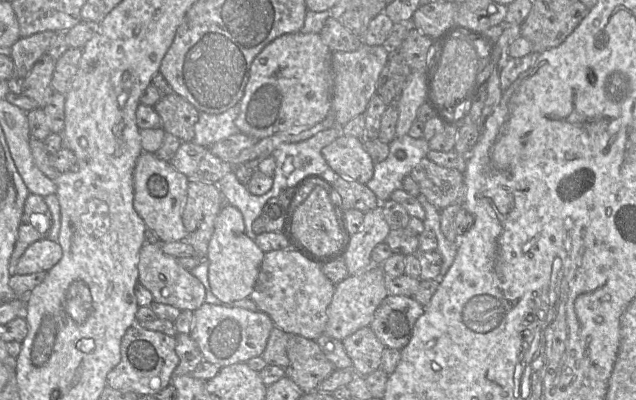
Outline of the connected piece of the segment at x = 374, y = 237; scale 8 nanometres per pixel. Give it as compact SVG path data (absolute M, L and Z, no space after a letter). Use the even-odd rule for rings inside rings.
M382 204L364 214L360 229L352 234L344 257L349 275L364 271L371 265L373 248L386 240L391 228L384 219Z

